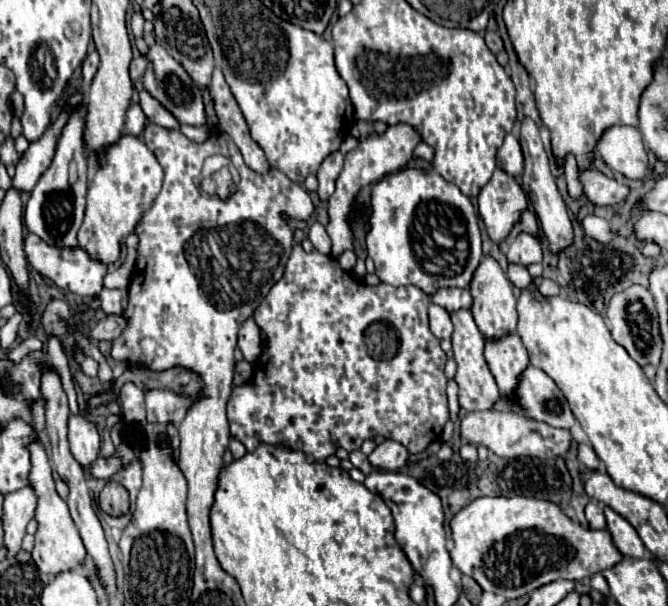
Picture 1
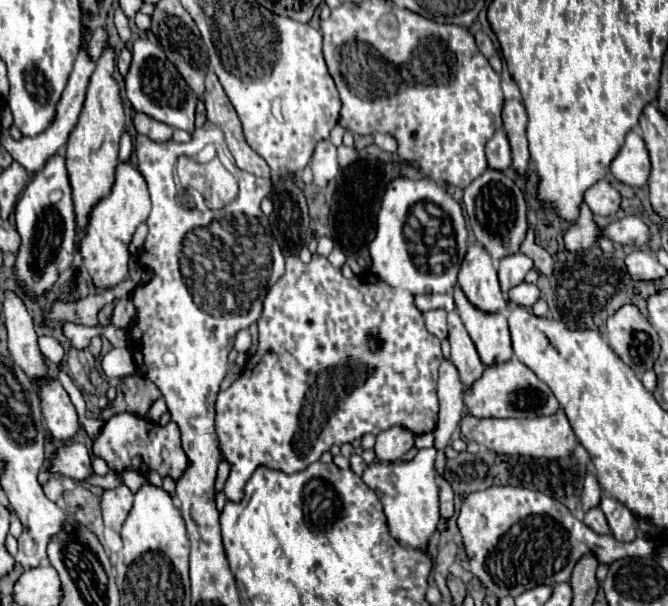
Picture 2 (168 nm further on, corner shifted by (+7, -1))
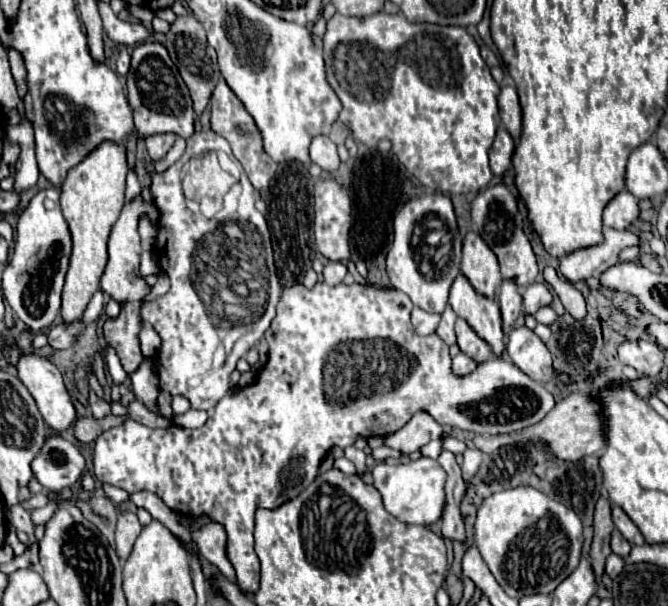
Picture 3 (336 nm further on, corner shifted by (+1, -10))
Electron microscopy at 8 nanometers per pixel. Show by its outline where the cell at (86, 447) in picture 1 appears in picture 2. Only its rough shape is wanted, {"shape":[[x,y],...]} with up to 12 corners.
{"shape":[[40,381],[42,413],[54,439],[72,441],[80,421],[60,381]]}

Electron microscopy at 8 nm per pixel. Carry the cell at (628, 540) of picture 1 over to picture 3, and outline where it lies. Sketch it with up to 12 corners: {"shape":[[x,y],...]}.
{"shape":[[612,506],[616,528],[632,546],[642,546],[644,536],[620,506]]}

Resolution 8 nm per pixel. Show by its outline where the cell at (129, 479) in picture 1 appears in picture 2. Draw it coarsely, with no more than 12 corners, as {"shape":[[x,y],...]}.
{"shape":[[126,485],[100,495],[104,525],[120,531],[130,507]]}

